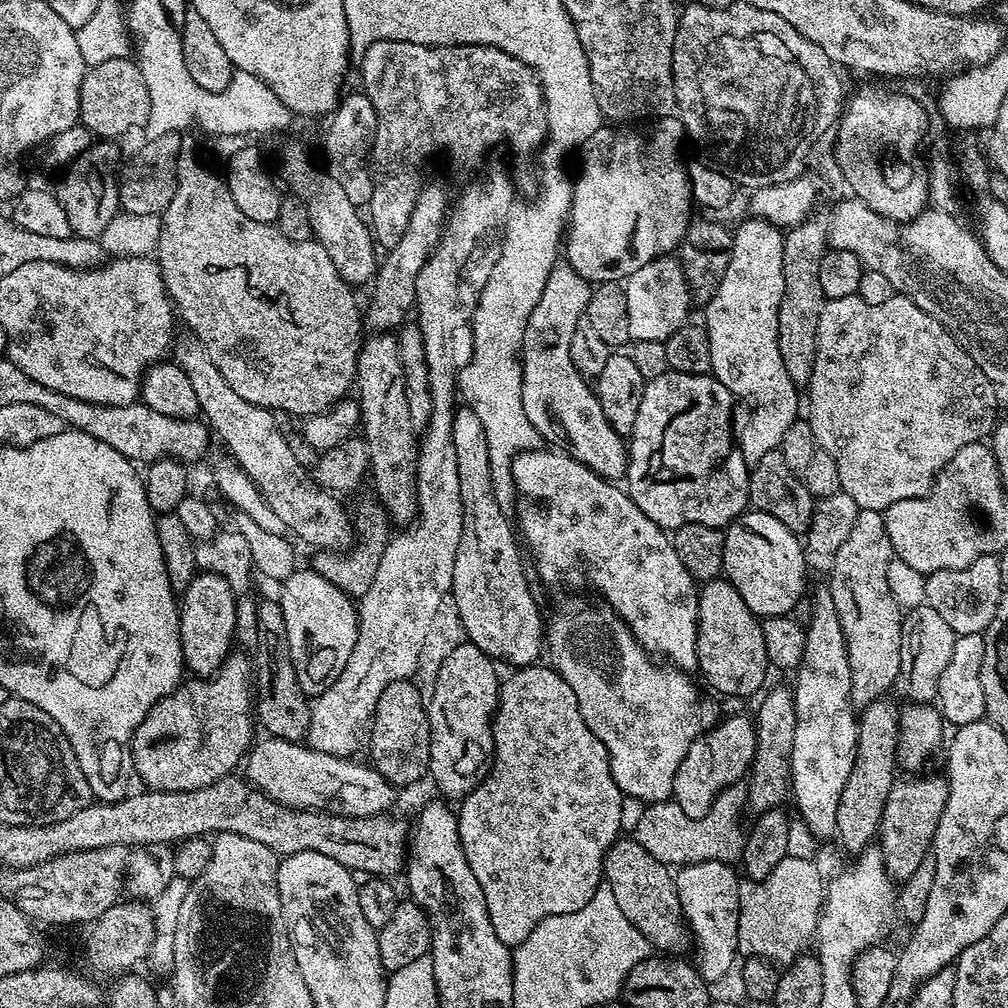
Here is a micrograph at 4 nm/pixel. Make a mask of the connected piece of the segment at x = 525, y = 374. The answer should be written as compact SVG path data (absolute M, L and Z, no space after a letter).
M560 262L550 270L550 278L546 278L546 286L542 290L542 298L538 298L538 306L534 306L534 310L530 310L530 318L524 327L522 334L522 342L520 343L519 357L520 357L520 374L522 376L522 410L526 412L526 418L530 422L530 426L536 431L537 437L541 441L549 440L549 445L559 446L563 451L567 452L578 462L588 465L588 469L592 472L597 472L599 476L605 478L620 478L625 475L628 467L628 449L626 447L625 437L619 436L616 431L610 426L610 422L606 422L606 414L602 414L602 406L598 402L593 385L587 379L580 375L579 371L571 362L571 342L573 336L576 335L578 329L582 324L582 317L584 316L584 307L590 302L590 294L592 293L593 285L587 280L583 280L573 268L569 268L567 263Z

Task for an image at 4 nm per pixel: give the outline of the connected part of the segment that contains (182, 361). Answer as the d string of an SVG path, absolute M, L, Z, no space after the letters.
M193 336L187 339L175 347L175 361L186 372L197 395L201 415L234 456L233 461L257 485L270 509L281 517L296 538L298 536L317 551L347 549L354 540L354 526L339 502L341 499L304 478L306 472L287 440L280 435L273 411L239 397L227 385L200 340Z

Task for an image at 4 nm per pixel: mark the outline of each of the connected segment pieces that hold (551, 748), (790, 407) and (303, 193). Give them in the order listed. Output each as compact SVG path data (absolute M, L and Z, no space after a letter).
M537 662L526 668L515 669L508 681L499 685L499 700L496 711L492 715L493 750L491 765L486 775L477 783L476 787L459 801L456 825L460 835L460 845L466 854L466 862L470 862L470 870L474 870L474 878L478 878L478 886L482 886L482 894L486 900L486 910L490 922L494 926L494 934L502 938L502 942L509 946L520 944L538 922L558 914L574 914L574 910L582 910L590 898L594 898L596 889L601 887L604 874L604 855L608 847L615 844L621 835L620 823L624 820L624 803L626 797L620 787L614 782L610 774L610 762L606 754L606 746L594 738L590 726L582 718L578 710L578 698L574 698L574 690L570 690L570 682L566 682L560 673L551 666Z
M763 218L748 220L740 229L735 229L730 254L730 266L726 266L726 274L722 274L722 282L718 282L718 290L708 299L703 309L703 327L708 330L710 338L711 375L716 377L722 386L729 388L737 401L745 400L752 411L752 432L739 433L738 452L744 455L745 465L751 466L763 458L765 454L777 451L793 422L798 419L802 408L802 396L798 386L786 374L786 366L782 366L782 350L778 350L778 310L782 302L784 279L782 278L782 246L784 232L775 224L769 224Z
M296 142L286 145L282 152L280 176L279 179L288 184L291 195L303 204L313 237L329 254L341 278L350 286L357 286L356 284L364 281L367 283L378 267L378 256L374 254L374 238L365 219L363 222L360 218L357 205L346 197L342 186L330 176L327 169L318 166L316 168L303 146Z

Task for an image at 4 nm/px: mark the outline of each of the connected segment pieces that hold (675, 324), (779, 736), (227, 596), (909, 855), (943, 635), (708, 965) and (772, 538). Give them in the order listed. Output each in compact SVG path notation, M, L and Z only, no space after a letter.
M657 258L651 260L640 270L634 270L623 281L622 287L626 294L626 314L630 314L630 337L632 340L662 340L670 338L674 330L678 330L689 319L688 307L693 307L692 293L688 291L688 283L684 272L680 269L680 261L676 258Z
M776 688L773 692L763 693L764 701L760 709L754 713L756 728L756 756L750 767L752 782L747 783L747 807L753 808L753 813L759 814L768 808L783 805L790 796L790 773L788 771L788 759L792 753L794 742L794 706L792 705L791 691Z
M201 571L192 577L178 600L180 609L180 645L185 669L193 677L207 678L228 659L236 639L237 595L225 579L213 572Z
M912 774L907 777L909 780L893 780L886 806L882 810L878 847L884 859L884 868L894 882L903 882L910 878L910 874L914 874L914 870L921 864L922 858L930 855L942 810L946 810L947 779L943 775L924 775Z
M922 603L907 609L902 616L902 650L900 651L900 679L898 688L908 695L912 702L932 702L939 689L942 670L949 665L957 634L950 630L942 614L934 606Z
M698 861L685 864L675 873L678 902L691 939L696 940L695 963L700 975L709 982L720 980L732 968L738 949L738 914L740 913L741 881L736 881L735 867L722 861Z
M745 511L727 525L724 532L724 570L723 575L738 590L742 601L756 617L786 616L792 607L804 596L804 556L806 548L801 537L792 532L778 518L765 512Z

